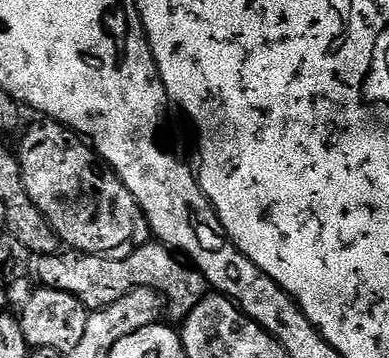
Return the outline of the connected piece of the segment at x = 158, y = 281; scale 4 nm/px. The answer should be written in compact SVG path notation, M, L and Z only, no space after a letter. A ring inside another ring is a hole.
M162 242L145 243L128 251L122 258L89 256L67 250L62 254L42 257L38 261L37 272L38 268L39 276L43 279L40 280L42 287L73 294L73 298L80 300L88 310L108 308L138 288L152 288L165 297L165 316L168 316L168 321L175 320L171 322L182 322L191 313L193 306L197 306L197 302L201 302L209 292L207 280L199 269L184 262Z

